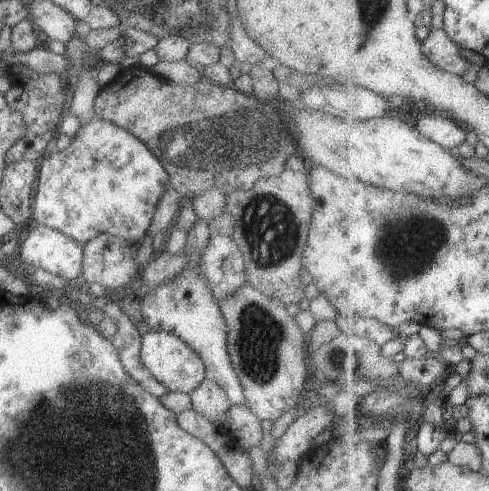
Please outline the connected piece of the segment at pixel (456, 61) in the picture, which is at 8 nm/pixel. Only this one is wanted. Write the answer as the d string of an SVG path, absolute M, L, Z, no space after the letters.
M433 28L422 43L423 54L441 70L457 76L463 76L469 70L472 62L461 56L461 47L453 42L445 29Z

